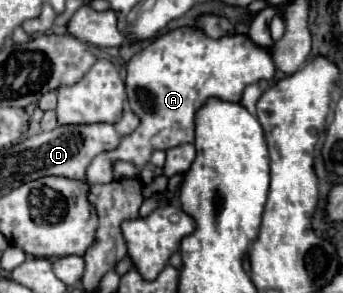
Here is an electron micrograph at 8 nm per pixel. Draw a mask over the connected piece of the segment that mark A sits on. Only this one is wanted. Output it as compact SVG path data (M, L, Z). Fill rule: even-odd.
M183 26L171 32L165 32L155 38L147 48L143 48L139 54L135 54L127 62L127 96L133 112L141 118L141 124L135 132L127 134L121 138L119 146L111 152L101 152L95 156L95 160L87 166L87 182L89 184L109 184L113 180L113 166L115 162L131 162L137 168L147 166L153 148L155 150L169 150L173 146L193 142L195 140L195 112L209 100L209 98L219 98L227 102L239 102L245 86L259 82L259 80L271 80L275 78L275 64L267 48L257 46L247 34L227 34L221 38L209 38L201 28L193 26ZM138 98L153 98L153 108L151 104L143 104Z

